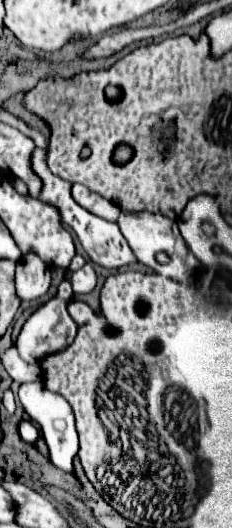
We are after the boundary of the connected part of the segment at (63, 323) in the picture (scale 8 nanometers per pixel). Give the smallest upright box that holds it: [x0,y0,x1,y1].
[16,280,76,364]

